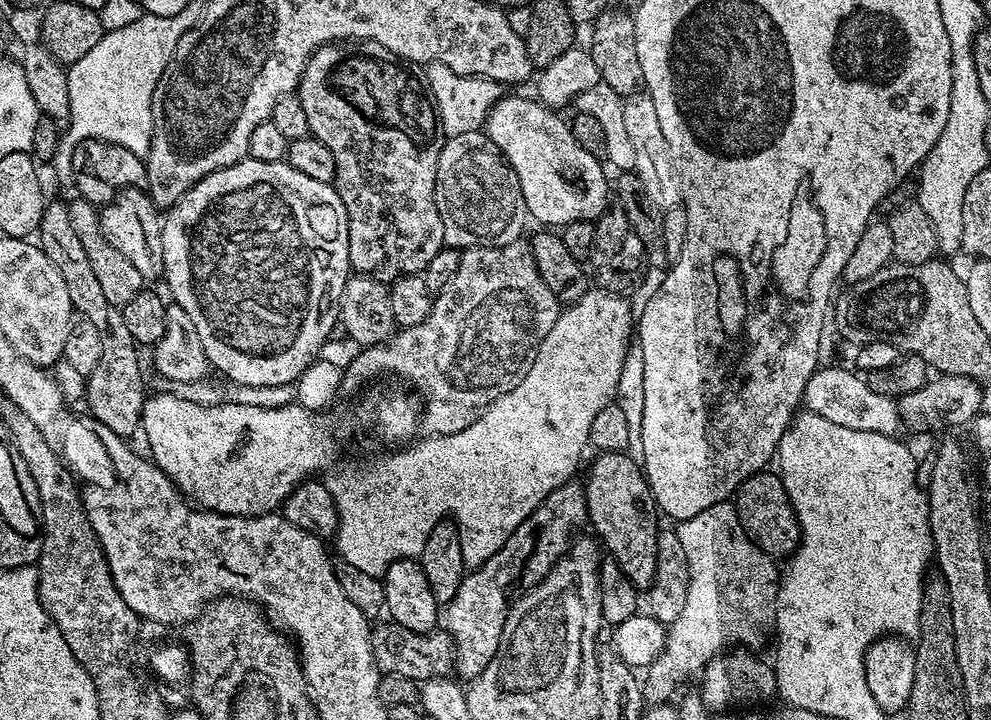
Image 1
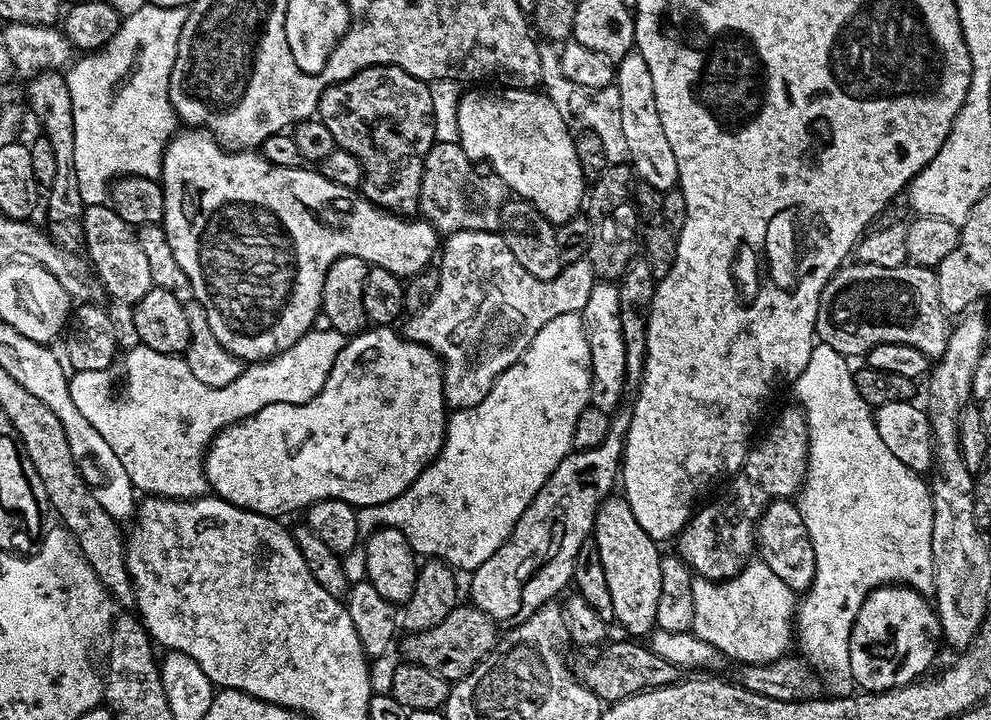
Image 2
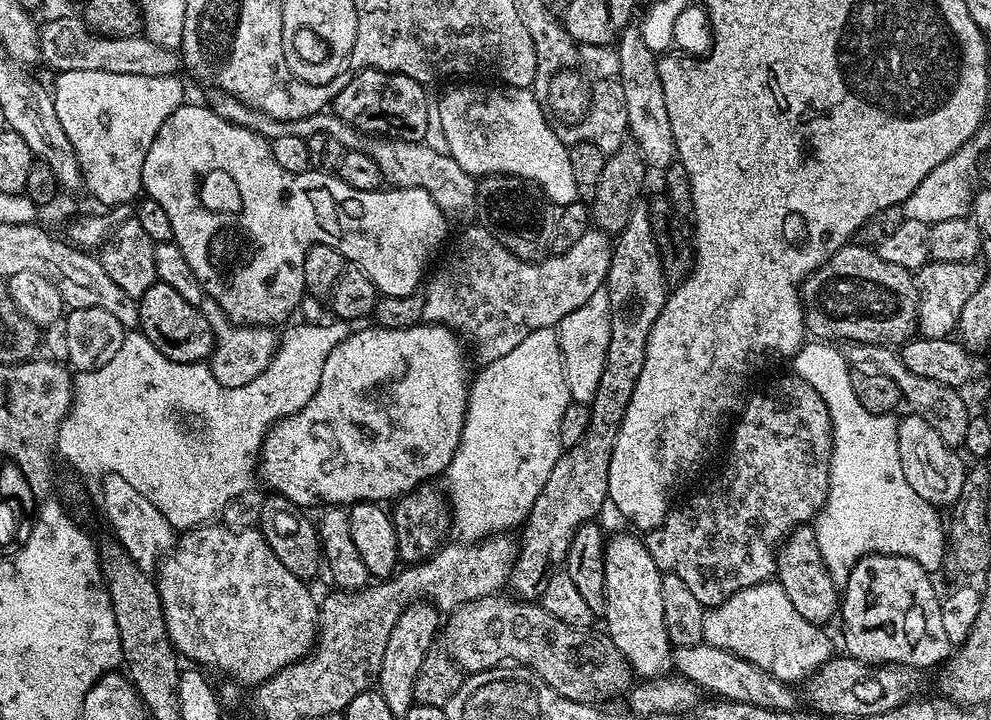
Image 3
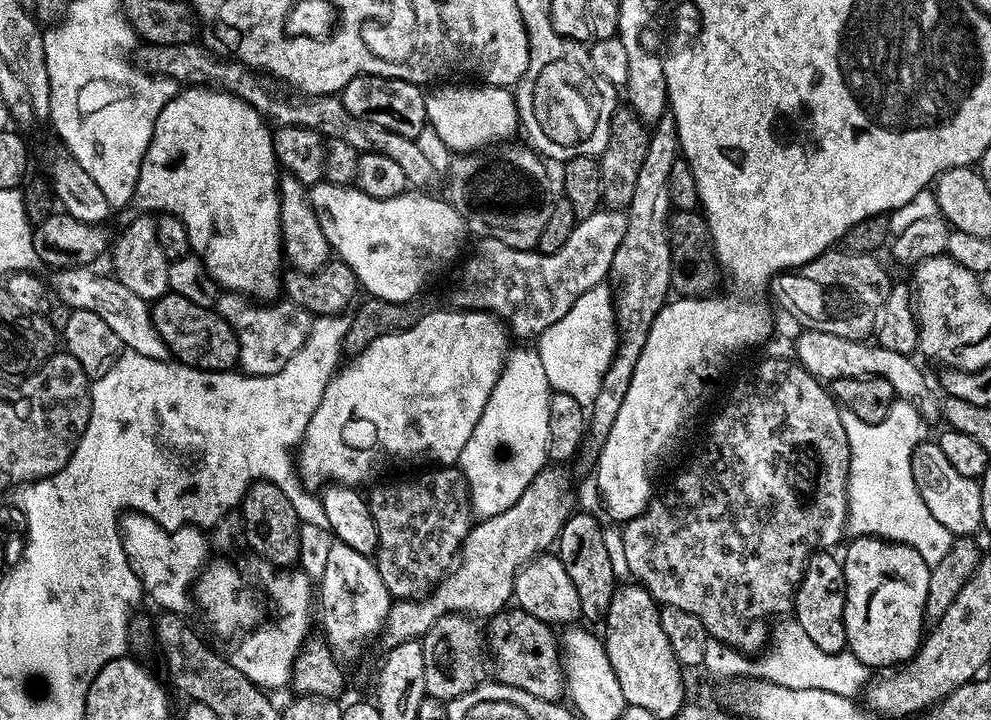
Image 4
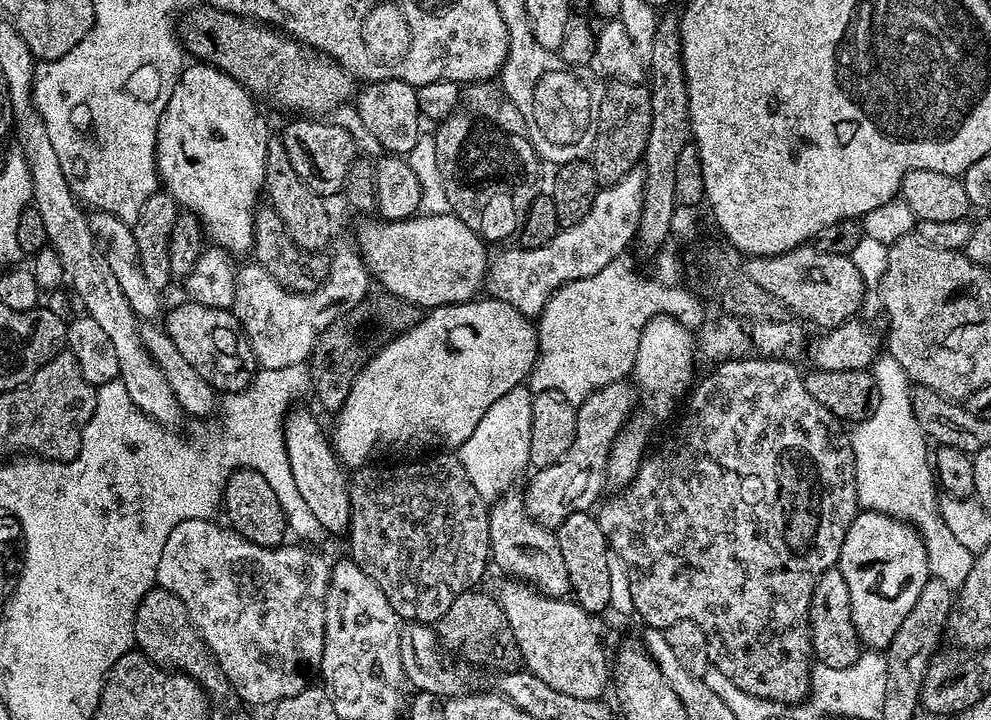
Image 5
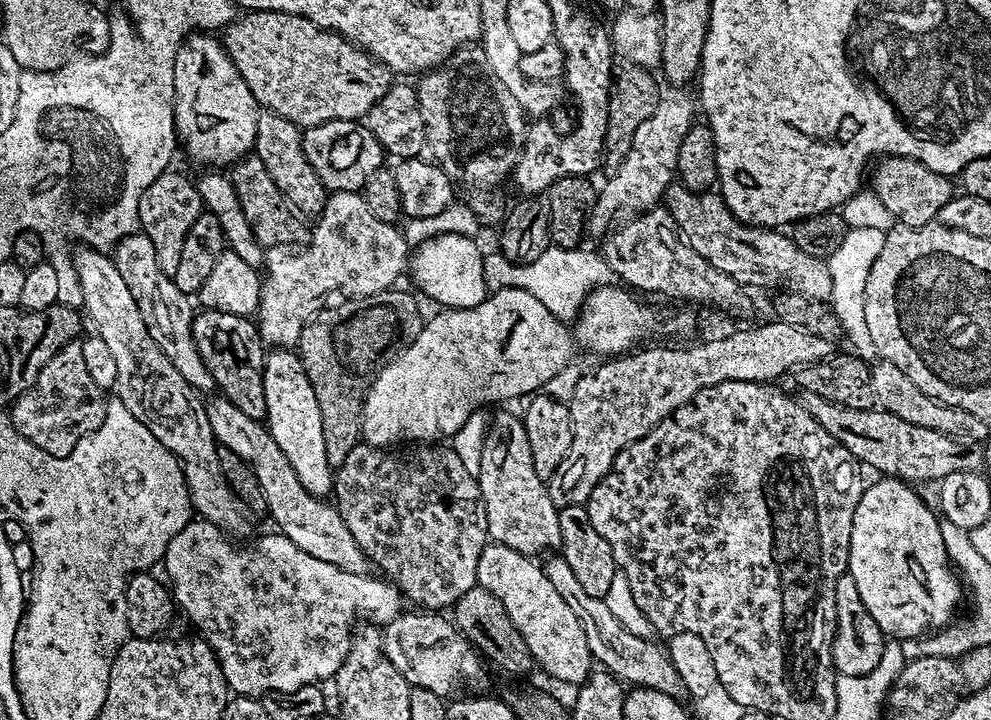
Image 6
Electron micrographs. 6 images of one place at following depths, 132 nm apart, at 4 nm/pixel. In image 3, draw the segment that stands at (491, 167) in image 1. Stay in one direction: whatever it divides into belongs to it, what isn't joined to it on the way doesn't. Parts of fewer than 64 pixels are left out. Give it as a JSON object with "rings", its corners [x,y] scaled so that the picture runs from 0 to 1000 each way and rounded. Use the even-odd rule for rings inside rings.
{"rings":[[[221,125],[211,126],[209,149],[213,150],[216,158],[220,158],[228,169],[244,175],[247,183],[260,186],[262,193],[272,197],[276,192],[300,190],[310,194],[313,186],[337,186],[341,197],[352,211],[371,211],[377,225],[385,236],[388,251],[395,253],[402,261],[425,261],[438,275],[438,281],[453,301],[473,300],[480,293],[480,258],[481,251],[458,219],[451,211],[434,208],[434,203],[427,197],[415,200],[413,194],[397,194],[395,192],[380,192],[375,186],[368,186],[354,178],[349,169],[345,169],[334,154],[328,153],[318,156],[304,167],[277,167],[272,164],[264,153],[246,144],[240,136],[233,133],[231,128]]]}

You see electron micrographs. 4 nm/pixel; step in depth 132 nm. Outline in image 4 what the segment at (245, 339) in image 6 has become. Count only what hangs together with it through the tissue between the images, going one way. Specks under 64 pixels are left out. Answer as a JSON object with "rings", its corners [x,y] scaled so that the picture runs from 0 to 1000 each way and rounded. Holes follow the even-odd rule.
{"rings":[[[172,404],[163,414],[152,418],[151,426],[155,458],[163,464],[163,475],[168,475],[171,490],[181,504],[209,517],[229,517],[239,510],[240,469],[217,428],[196,425],[196,419],[184,414],[184,408]]]}

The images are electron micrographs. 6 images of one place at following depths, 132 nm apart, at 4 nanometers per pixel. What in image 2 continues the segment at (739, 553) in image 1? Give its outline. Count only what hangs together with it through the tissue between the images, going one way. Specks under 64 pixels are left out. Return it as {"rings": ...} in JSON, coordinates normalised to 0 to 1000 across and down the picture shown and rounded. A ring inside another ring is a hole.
{"rings":[[[759,775],[752,782],[751,790],[744,800],[738,800],[735,806],[711,806],[709,803],[699,804],[698,818],[700,819],[700,864],[697,876],[708,892],[716,892],[716,897],[725,901],[728,913],[743,917],[744,924],[748,922],[772,922],[773,919],[781,919],[785,914],[796,910],[797,901],[801,894],[801,854],[805,836],[804,824],[797,819],[797,814],[793,814],[793,808],[789,808],[789,803],[785,803],[785,797],[781,797],[781,792],[777,792],[777,786],[773,786],[773,781],[769,781],[765,775]]]}

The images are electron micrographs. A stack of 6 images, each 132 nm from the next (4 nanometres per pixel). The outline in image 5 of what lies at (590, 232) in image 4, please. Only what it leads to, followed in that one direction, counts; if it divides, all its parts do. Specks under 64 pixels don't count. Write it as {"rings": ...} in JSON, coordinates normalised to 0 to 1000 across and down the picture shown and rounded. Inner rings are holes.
{"rings":[[[643,231],[639,239],[632,242],[628,253],[617,256],[614,261],[605,261],[598,281],[598,289],[581,313],[575,313],[562,322],[560,331],[546,344],[526,344],[518,342],[510,350],[497,354],[492,364],[492,375],[488,381],[487,399],[492,400],[491,410],[498,417],[506,417],[519,431],[523,431],[534,442],[544,440],[549,426],[555,419],[555,414],[569,399],[570,394],[595,386],[607,375],[607,369],[616,369],[616,364],[627,360],[631,354],[630,343],[642,333],[642,321],[648,303],[648,275],[650,274],[650,236]]]}

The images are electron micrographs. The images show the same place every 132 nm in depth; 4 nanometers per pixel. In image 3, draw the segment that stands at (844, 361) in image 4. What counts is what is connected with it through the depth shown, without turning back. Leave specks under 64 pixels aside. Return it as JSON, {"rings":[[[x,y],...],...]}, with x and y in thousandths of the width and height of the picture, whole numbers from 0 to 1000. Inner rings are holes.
{"rings":[[[857,476],[854,483],[854,499],[860,508],[875,508],[877,513],[894,519],[894,525],[902,525],[906,536],[911,560],[917,561],[919,571],[938,586],[938,593],[945,599],[947,608],[955,614],[955,619],[965,625],[970,621],[975,608],[975,594],[979,579],[977,561],[969,551],[970,546],[964,539],[955,536],[951,531],[941,531],[939,525],[929,525],[926,519],[914,514],[907,488],[895,478],[862,478]]]}

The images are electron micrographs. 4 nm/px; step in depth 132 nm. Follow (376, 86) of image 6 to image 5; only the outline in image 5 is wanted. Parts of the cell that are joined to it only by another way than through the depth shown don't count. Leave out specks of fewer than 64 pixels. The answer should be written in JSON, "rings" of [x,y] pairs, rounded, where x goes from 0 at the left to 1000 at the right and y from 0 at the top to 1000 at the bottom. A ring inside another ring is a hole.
{"rings":[[[199,8],[185,18],[180,33],[180,54],[187,74],[194,76],[195,72],[202,82],[199,85],[233,106],[255,135],[270,133],[272,143],[291,149],[295,158],[329,158],[356,138],[357,108],[343,89],[248,22],[232,19],[223,11]]]}

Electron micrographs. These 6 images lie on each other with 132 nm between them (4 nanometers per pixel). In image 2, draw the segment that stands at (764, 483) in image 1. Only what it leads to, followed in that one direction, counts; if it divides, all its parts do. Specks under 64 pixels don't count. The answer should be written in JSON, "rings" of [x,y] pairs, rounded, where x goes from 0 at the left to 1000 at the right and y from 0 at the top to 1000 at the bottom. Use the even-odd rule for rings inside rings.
{"rings":[[[798,693],[779,694],[773,708],[763,724],[763,758],[765,776],[773,781],[793,814],[804,825],[815,821],[815,815],[821,808],[821,792],[823,776],[821,775],[821,758],[817,753],[817,742],[813,736],[813,725],[809,725],[806,699]]]}

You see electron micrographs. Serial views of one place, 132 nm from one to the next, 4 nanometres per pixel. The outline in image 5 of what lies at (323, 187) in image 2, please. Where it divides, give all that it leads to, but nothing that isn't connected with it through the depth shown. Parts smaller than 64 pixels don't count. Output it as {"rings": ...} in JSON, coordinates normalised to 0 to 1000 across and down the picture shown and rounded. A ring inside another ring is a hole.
{"rings":[[[198,92],[202,94],[187,93],[183,100],[178,125],[172,131],[172,142],[165,157],[161,160],[161,181],[157,186],[157,242],[164,265],[171,267],[178,276],[179,285],[187,294],[194,294],[204,308],[207,329],[217,343],[228,344],[235,353],[241,350],[249,351],[254,343],[254,329],[252,318],[256,314],[256,300],[260,288],[260,279],[266,267],[266,201],[268,188],[266,189],[266,167],[261,161],[262,156],[258,151],[259,140],[252,136],[251,129],[243,124],[242,118],[237,115],[233,106],[228,106],[218,94],[213,92]],[[421,297],[411,306],[388,306],[378,303],[371,306],[363,317],[361,349],[366,356],[372,379],[383,388],[382,399],[399,411],[410,414],[423,422],[425,429],[445,428],[447,422],[469,422],[485,404],[488,381],[492,375],[493,351],[488,351],[489,335],[470,314],[463,303],[455,297],[446,300],[429,300]]]}

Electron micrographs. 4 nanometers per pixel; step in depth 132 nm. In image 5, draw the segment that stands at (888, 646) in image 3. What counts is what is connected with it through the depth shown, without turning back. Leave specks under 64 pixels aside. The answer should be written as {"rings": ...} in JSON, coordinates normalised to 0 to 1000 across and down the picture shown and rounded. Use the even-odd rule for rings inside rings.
{"rings":[[[865,710],[858,736],[854,736],[846,788],[858,819],[858,847],[869,896],[894,901],[938,801],[936,771],[927,739],[901,717]]]}

